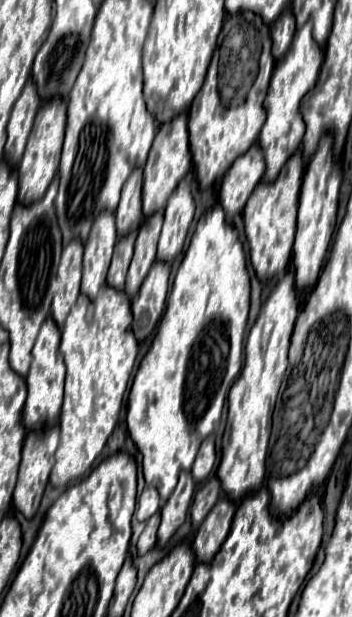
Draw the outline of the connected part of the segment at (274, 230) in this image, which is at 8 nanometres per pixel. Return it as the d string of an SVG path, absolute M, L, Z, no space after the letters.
M295 153L281 169L275 183L259 183L245 205L243 219L245 219L245 235L251 247L251 263L257 277L263 283L267 283L279 271L285 271L289 267L295 223L297 223L297 199L299 199L301 179L303 179L303 159L301 153Z

